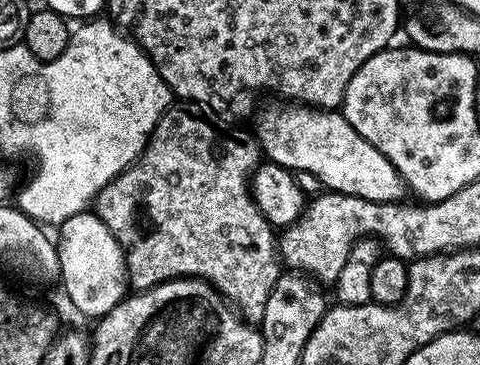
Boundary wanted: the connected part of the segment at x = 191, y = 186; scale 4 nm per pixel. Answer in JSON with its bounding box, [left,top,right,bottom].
[93,101,281,324]

